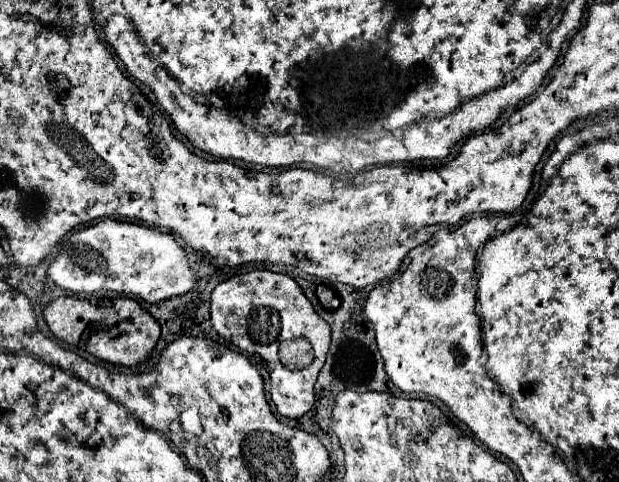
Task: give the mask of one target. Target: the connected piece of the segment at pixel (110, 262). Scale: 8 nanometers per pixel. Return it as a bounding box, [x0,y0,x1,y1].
[48,219,196,303]

